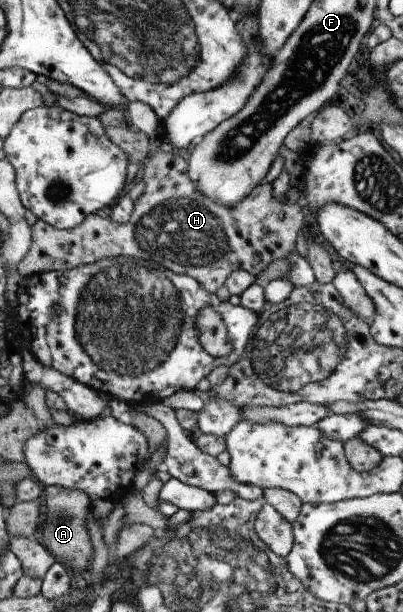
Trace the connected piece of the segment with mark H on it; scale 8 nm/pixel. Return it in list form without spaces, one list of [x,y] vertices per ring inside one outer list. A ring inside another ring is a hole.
[[[132,101],[125,106],[126,123],[138,132],[143,132],[148,140],[147,156],[140,168],[143,171],[143,185],[145,190],[133,202],[133,211],[127,223],[117,224],[111,219],[103,219],[97,213],[87,215],[77,227],[61,230],[49,227],[40,220],[30,227],[30,247],[25,257],[17,263],[17,275],[22,278],[43,271],[64,271],[73,269],[82,264],[95,263],[99,259],[125,256],[126,258],[151,261],[162,268],[169,269],[175,274],[189,275],[195,279],[205,291],[215,294],[215,291],[224,285],[225,279],[236,271],[244,270],[247,274],[257,276],[260,272],[277,259],[287,257],[294,249],[295,239],[299,229],[305,225],[304,216],[298,203],[277,201],[271,194],[271,183],[262,182],[253,187],[253,191],[241,199],[233,207],[221,207],[195,191],[193,183],[186,173],[186,163],[174,155],[169,148],[161,146],[159,139],[159,122],[153,110],[139,101]]]

